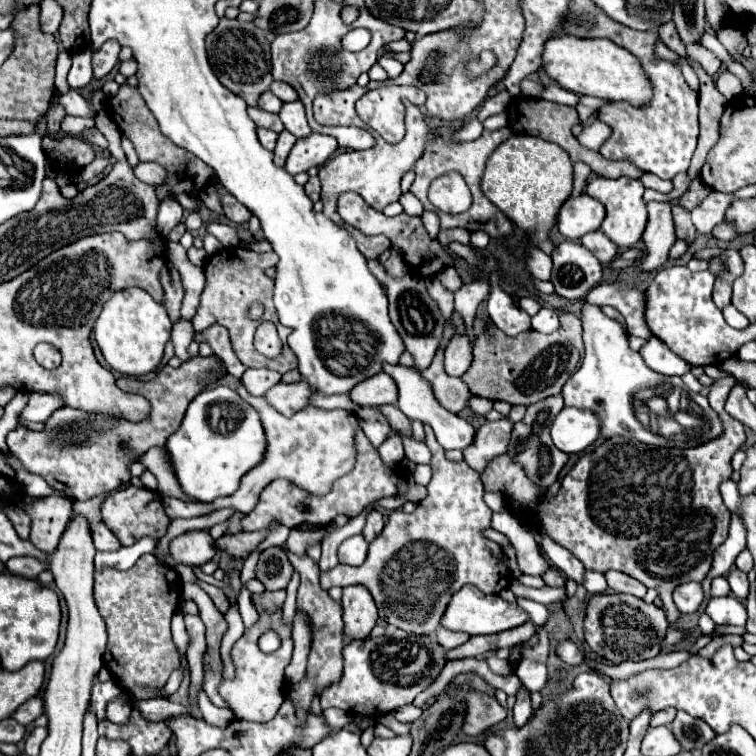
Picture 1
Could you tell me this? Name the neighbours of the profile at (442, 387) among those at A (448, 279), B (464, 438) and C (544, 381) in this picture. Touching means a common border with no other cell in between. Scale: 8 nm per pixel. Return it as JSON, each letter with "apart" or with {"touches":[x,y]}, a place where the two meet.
{"A":"apart","B":{"touches":[435,395]},"C":{"touches":[466,385]}}

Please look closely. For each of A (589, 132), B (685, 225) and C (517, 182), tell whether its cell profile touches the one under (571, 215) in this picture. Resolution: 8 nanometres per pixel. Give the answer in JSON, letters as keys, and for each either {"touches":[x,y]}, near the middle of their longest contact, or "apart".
{"A":"apart","B":"apart","C":{"touches":[563,204]}}

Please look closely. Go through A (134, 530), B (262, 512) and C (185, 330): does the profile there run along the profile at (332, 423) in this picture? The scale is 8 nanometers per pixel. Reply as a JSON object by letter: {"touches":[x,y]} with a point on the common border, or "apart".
{"A":{"touches":[164,509]},"B":{"touches":[306,488]},"C":"apart"}

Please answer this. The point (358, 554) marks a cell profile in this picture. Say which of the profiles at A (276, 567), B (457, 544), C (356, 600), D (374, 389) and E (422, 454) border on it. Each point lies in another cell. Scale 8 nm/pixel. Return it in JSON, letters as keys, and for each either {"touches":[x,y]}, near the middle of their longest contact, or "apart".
{"A":"apart","B":{"touches":[358,565]},"C":"apart","D":"apart","E":"apart"}

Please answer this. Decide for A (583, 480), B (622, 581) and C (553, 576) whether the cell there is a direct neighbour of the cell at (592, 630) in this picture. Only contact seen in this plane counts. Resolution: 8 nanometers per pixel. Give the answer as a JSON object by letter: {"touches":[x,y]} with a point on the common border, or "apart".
{"A":{"touches":[665,614]},"B":{"touches":[627,593]},"C":"apart"}

